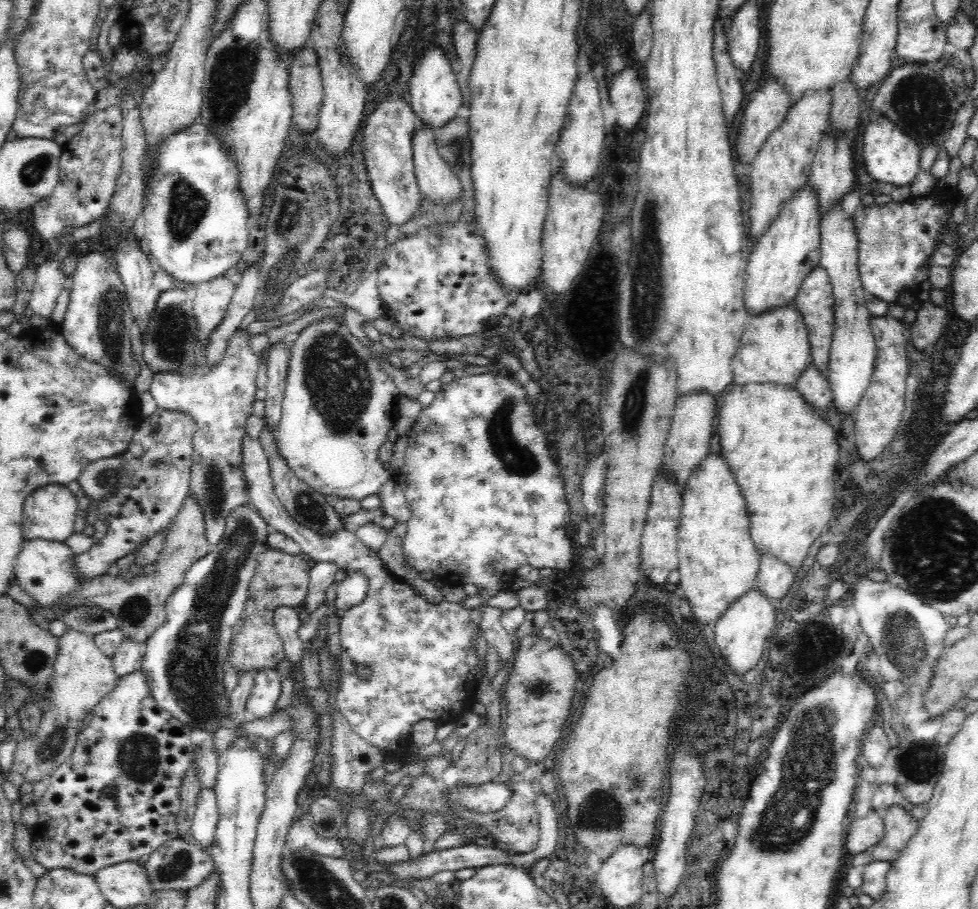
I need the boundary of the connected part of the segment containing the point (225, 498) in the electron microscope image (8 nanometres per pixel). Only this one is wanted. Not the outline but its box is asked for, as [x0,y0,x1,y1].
[149,330,259,546]

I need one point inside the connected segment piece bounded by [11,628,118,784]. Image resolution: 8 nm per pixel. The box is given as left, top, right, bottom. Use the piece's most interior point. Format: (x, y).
(82, 674)

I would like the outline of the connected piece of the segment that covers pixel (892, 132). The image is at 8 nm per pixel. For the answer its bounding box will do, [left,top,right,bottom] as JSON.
[862,115,920,188]

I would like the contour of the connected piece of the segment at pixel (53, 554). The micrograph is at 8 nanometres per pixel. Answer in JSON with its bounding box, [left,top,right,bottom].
[14,538,83,606]

